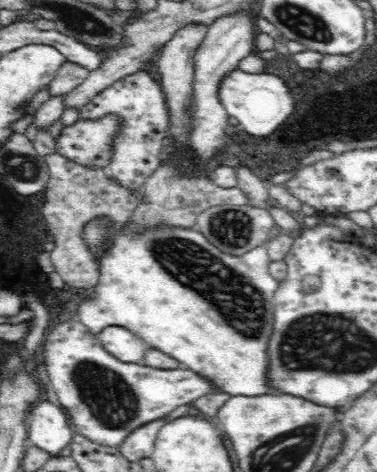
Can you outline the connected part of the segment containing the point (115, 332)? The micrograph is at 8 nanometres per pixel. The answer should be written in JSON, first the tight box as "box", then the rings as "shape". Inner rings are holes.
{"box":[97,326,148,364],"shape":[[[109,326],[97,335],[99,343],[109,354],[123,362],[143,364],[148,345],[125,327]]]}

